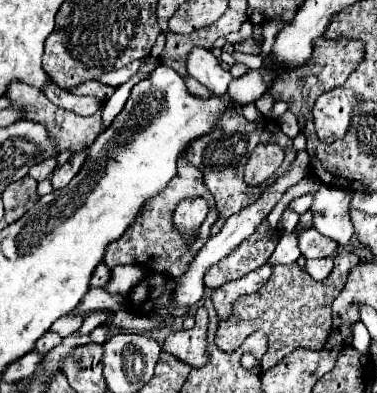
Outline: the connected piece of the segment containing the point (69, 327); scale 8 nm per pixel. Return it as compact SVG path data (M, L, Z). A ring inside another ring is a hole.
M61 317L59 321L55 321L55 325L51 325L51 331L59 333L61 337L67 337L71 333L75 333L79 327L83 325L83 317Z

